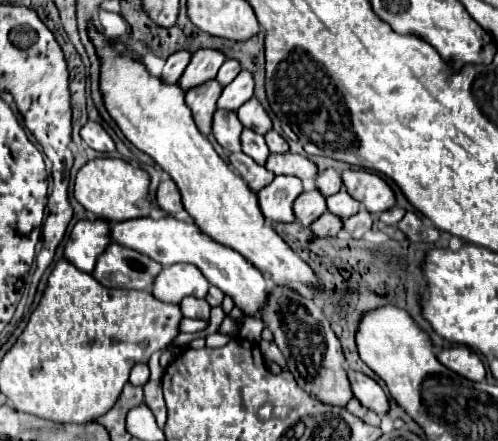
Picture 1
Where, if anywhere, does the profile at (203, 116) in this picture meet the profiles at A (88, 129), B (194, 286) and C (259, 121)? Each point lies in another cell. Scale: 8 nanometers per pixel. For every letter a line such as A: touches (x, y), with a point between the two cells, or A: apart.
A: apart
B: apart
C: apart

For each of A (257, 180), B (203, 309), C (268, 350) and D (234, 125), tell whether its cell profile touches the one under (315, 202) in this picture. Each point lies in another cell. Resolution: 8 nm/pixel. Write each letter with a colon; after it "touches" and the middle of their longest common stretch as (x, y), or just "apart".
A: apart
B: apart
C: apart
D: apart

